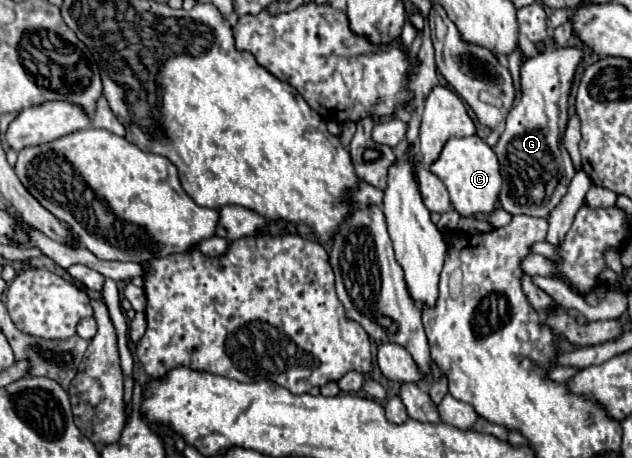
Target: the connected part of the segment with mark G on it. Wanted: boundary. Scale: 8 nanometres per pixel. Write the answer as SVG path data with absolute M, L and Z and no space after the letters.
M550 36L536 56L526 56L520 66L522 96L506 116L504 132L494 146L500 162L504 188L500 204L510 214L548 216L556 202L564 196L570 178L574 176L572 158L564 146L564 132L568 124L568 98L576 68L584 52L578 46L556 46Z

